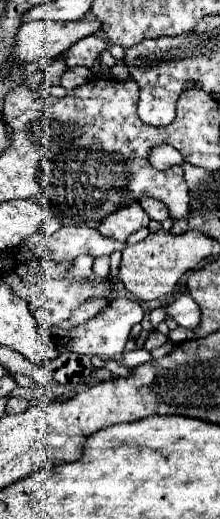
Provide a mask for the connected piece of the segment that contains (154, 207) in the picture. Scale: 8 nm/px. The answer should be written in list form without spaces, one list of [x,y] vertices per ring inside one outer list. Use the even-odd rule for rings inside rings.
[[[145,196],[139,200],[139,204],[143,206],[143,210],[149,214],[151,220],[157,220],[157,222],[163,222],[165,218],[169,218],[169,208],[157,200],[157,198],[151,198],[151,196]]]

